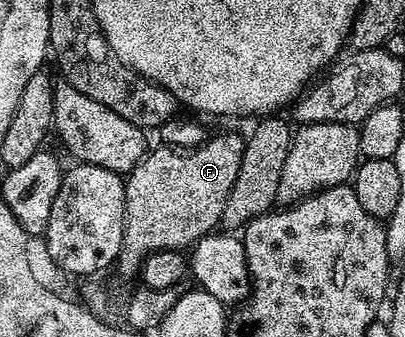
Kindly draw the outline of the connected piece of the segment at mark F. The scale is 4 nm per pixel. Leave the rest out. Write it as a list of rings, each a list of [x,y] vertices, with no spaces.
[[[217,135],[214,139],[213,136],[206,138],[205,143],[193,151],[178,151],[161,145],[158,146],[158,151],[150,150],[145,158],[140,159],[125,179],[125,228],[115,271],[121,275],[136,276],[145,258],[151,253],[189,249],[198,239],[210,234],[222,222],[227,197],[230,196],[236,174],[239,173],[245,142],[242,136]]]

